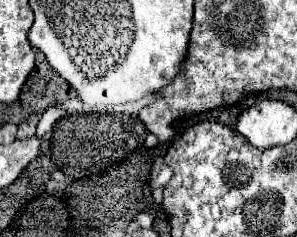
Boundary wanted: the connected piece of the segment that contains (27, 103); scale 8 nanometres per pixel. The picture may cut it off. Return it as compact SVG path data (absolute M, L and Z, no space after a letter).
M37 52L37 64L21 88L19 108L23 108L23 120L31 112L43 114L49 106L59 106L69 98L75 98L75 90L47 64L45 56Z

